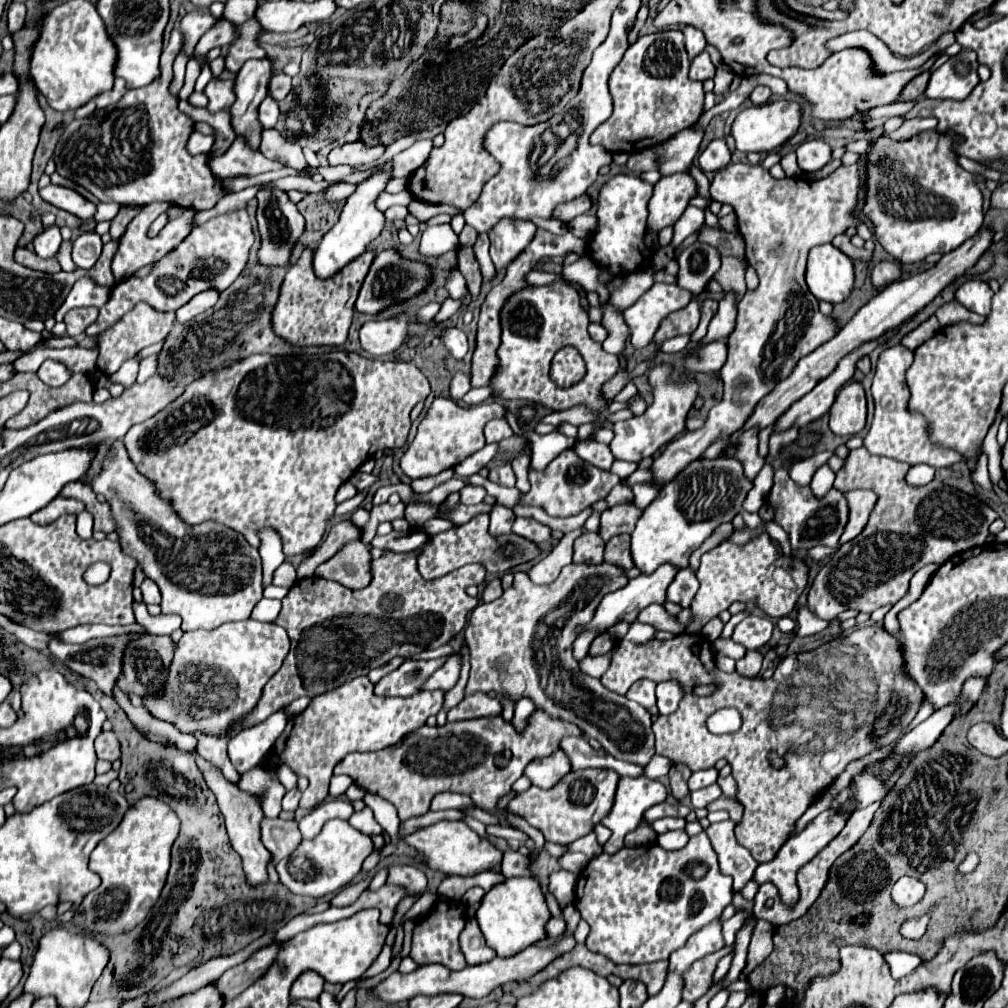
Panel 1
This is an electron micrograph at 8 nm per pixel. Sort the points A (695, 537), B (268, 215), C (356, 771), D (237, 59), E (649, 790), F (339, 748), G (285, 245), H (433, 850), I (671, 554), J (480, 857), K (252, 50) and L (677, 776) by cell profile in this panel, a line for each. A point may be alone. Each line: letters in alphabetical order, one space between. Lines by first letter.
A I
B G
C
D K
E
F
H J
L

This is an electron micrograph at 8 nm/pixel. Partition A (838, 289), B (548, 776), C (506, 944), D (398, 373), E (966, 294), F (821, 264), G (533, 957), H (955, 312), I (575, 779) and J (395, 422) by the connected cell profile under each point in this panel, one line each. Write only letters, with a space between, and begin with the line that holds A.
A F
B
C
D J
E
G
H
I

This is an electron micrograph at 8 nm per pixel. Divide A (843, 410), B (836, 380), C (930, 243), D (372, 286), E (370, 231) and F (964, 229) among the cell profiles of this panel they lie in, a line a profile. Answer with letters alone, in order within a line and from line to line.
A
B
C F
D
E

